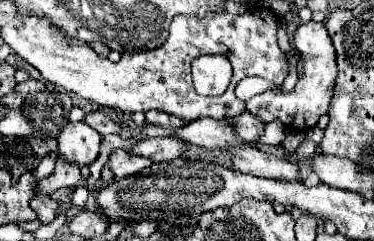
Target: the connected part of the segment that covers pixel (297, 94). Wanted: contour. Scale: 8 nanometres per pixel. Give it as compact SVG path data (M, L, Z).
M308 21L306 25L300 25L294 35L294 45L304 57L304 77L296 83L296 89L292 93L264 91L260 95L254 95L252 99L246 101L246 111L252 111L252 115L258 115L264 123L280 119L288 127L304 129L304 127L314 127L318 117L328 113L328 103L332 97L338 69L336 69L336 53L324 23Z

